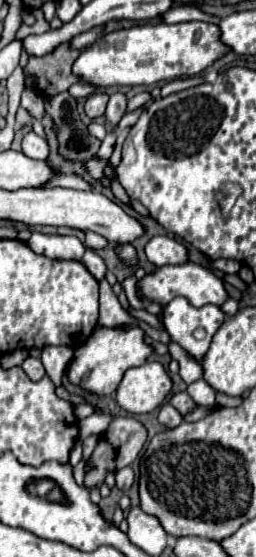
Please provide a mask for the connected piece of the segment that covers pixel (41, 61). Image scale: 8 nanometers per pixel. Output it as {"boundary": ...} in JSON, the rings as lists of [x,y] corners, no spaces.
{"boundary":[[[64,43],[64,47],[56,47],[52,55],[30,57],[24,73],[38,77],[36,91],[42,97],[52,97],[68,91],[72,83],[78,83],[78,79],[72,79],[72,59],[76,59],[76,55],[80,55],[80,51],[74,51],[68,43]]]}

